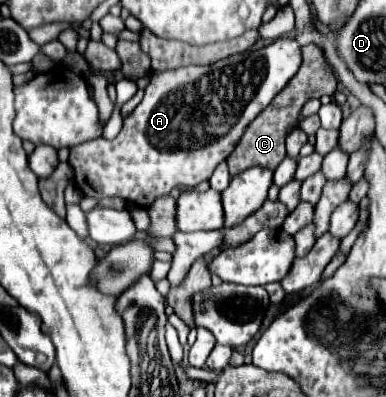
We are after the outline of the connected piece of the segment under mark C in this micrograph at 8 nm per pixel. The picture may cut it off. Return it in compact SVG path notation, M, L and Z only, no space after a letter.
M307 44L301 48L301 54L303 54L301 70L289 80L285 90L281 90L281 94L277 94L277 98L273 98L273 102L247 126L239 144L229 154L227 166L229 166L231 176L241 174L243 170L247 170L251 166L265 166L269 170L275 170L281 164L281 160L285 158L285 138L295 128L303 104L309 98L321 98L321 96L335 94L335 88L337 88L335 72L329 68L321 48L317 44Z

